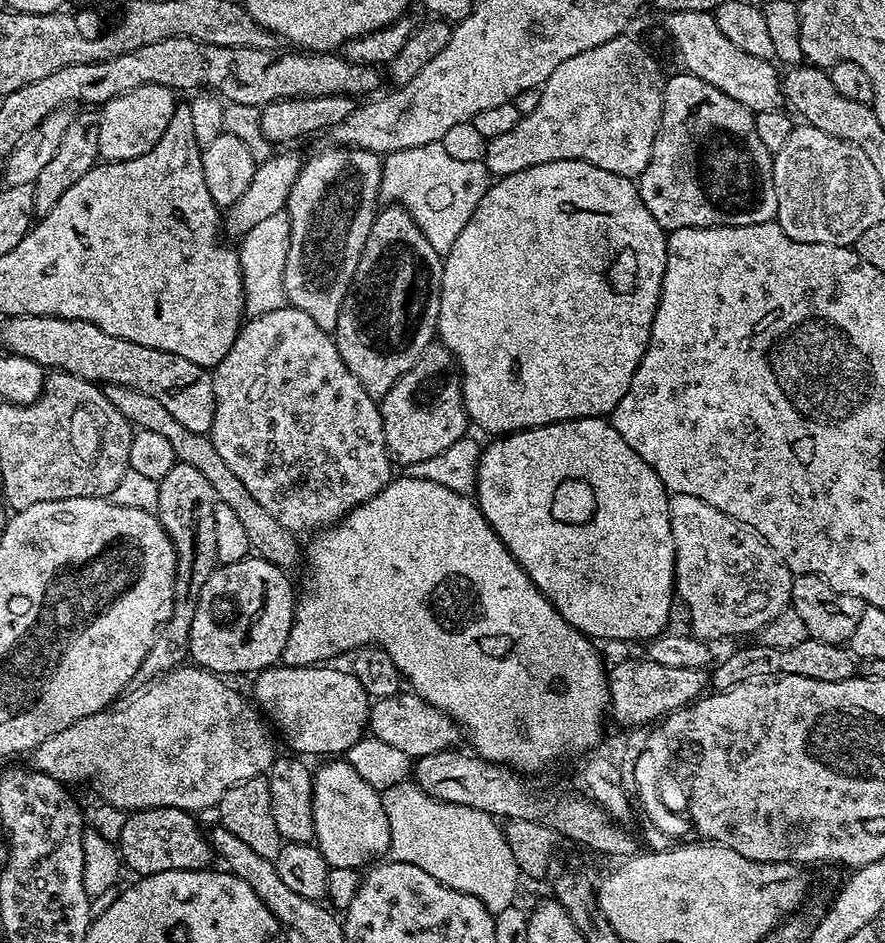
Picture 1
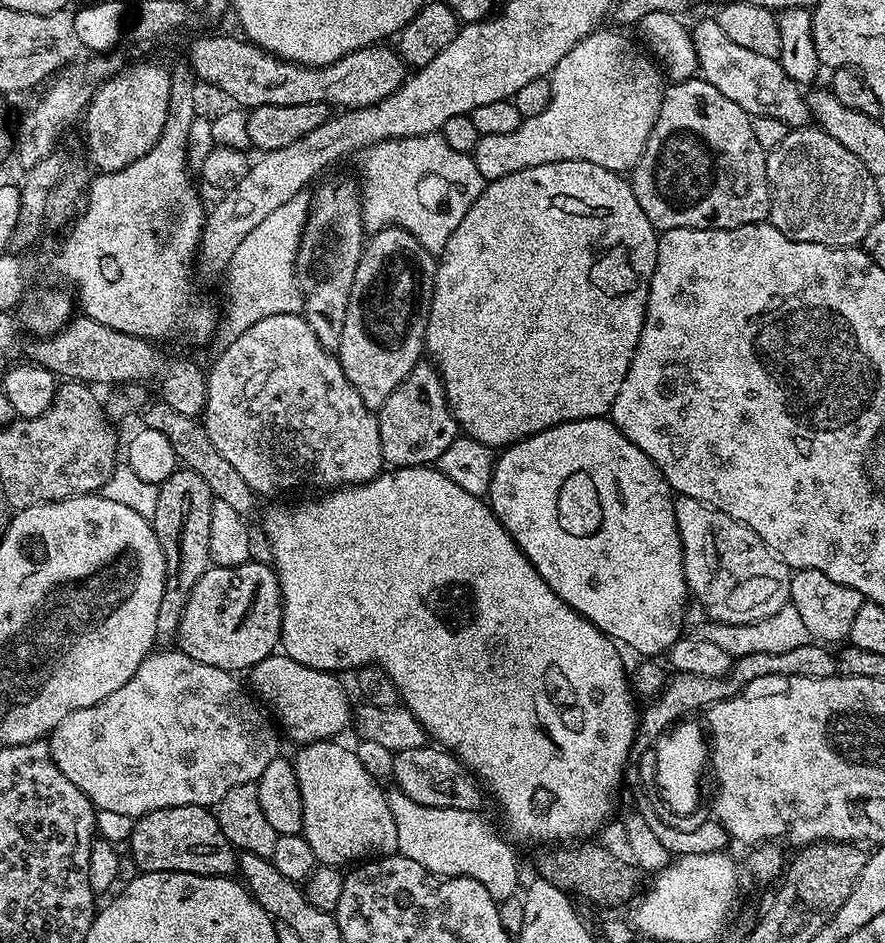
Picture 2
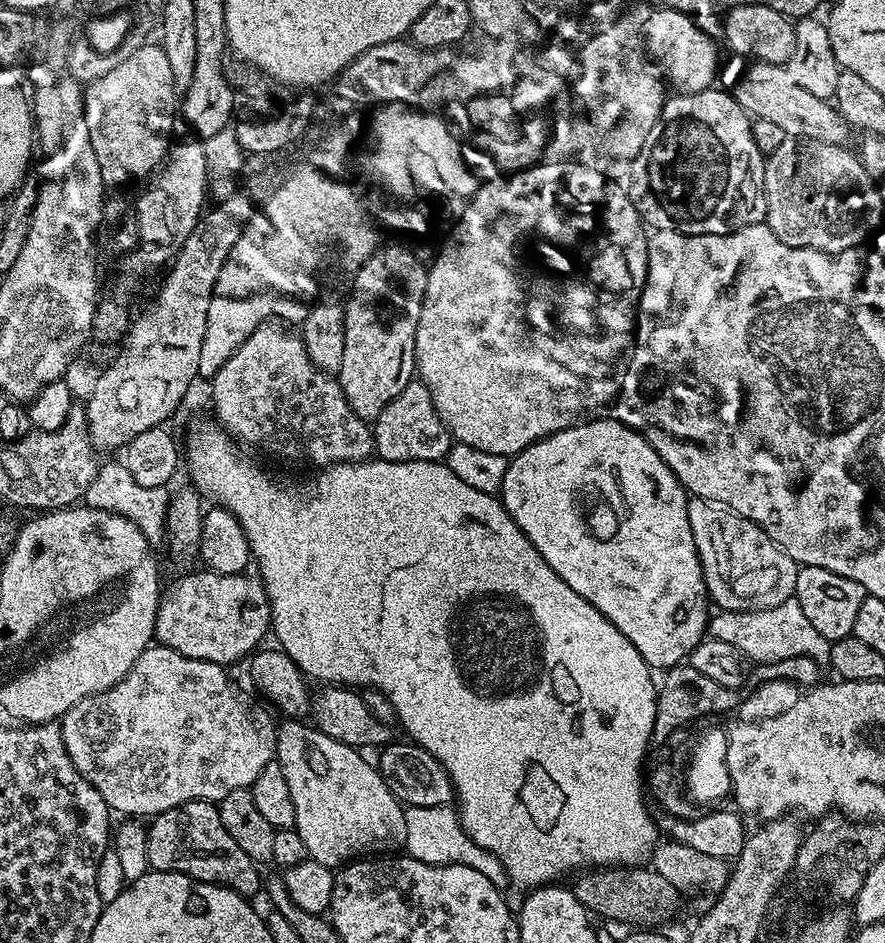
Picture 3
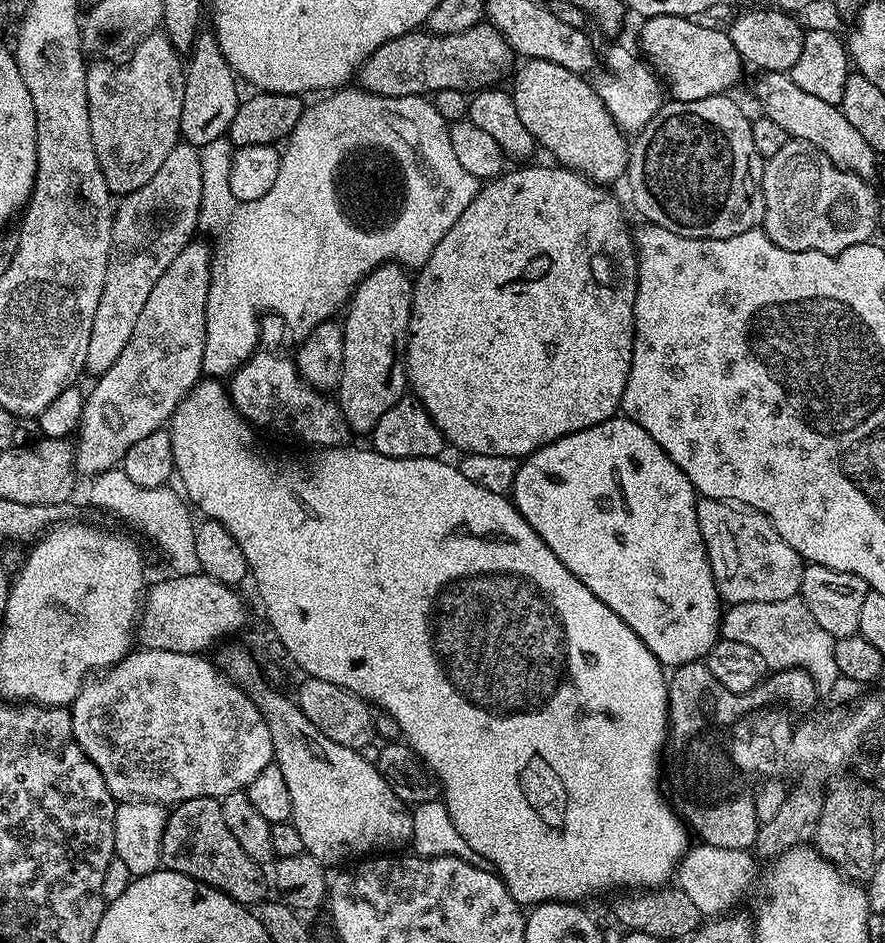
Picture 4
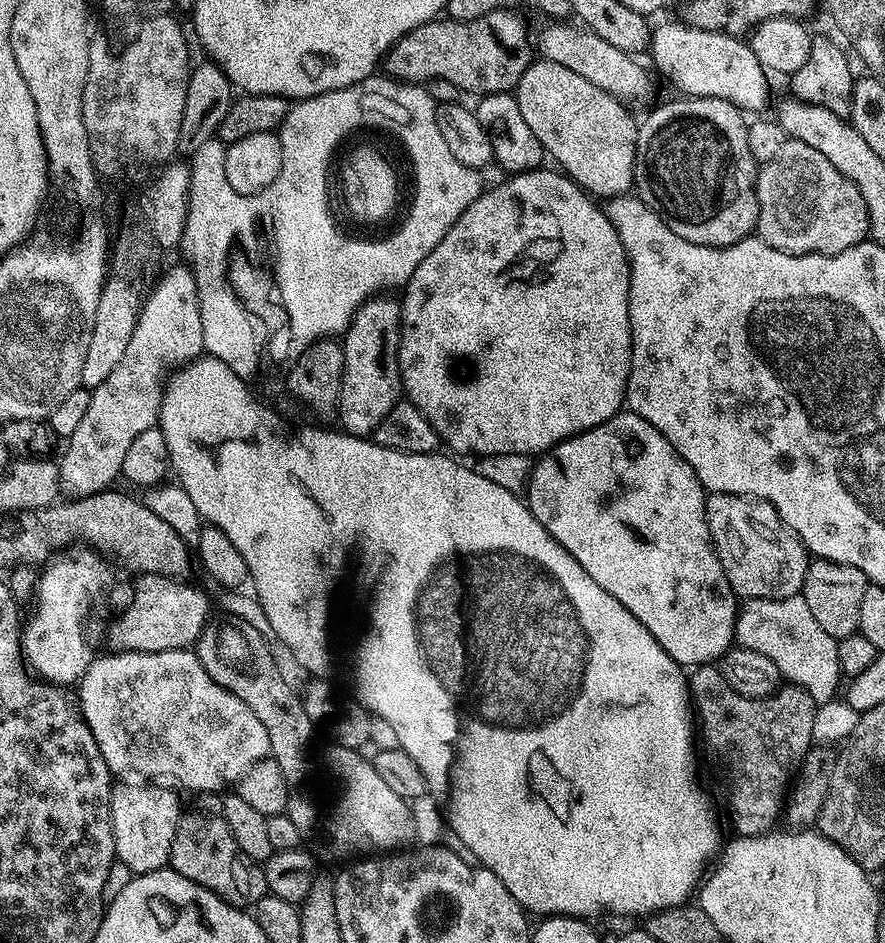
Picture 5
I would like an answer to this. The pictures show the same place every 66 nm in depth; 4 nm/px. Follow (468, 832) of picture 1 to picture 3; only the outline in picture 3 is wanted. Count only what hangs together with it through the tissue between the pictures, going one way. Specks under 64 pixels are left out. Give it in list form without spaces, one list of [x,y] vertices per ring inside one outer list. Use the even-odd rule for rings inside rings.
[[[418,806],[408,808],[406,818],[406,840],[403,847],[407,855],[412,856],[418,862],[427,864],[461,864],[478,870],[478,874],[486,874],[490,882],[498,886],[507,885],[509,882],[506,870],[502,862],[492,852],[488,852],[482,846],[475,844],[469,838],[455,807],[449,806]]]

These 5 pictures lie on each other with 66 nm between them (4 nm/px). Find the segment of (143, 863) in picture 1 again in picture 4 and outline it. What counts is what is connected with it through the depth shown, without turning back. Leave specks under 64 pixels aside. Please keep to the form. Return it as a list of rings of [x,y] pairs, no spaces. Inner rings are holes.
[[[217,797],[183,800],[167,813],[167,818],[160,847],[160,863],[167,871],[186,874],[245,906],[259,905],[267,897],[269,877],[261,865],[246,858],[242,846],[230,834]]]

